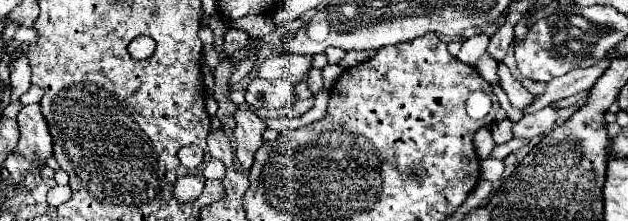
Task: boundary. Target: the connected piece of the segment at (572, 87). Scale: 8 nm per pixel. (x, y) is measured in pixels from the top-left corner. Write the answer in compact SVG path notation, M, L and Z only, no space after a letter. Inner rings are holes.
M601 63L601 67L589 67L589 69L577 69L577 71L571 71L571 73L565 73L557 79L551 79L547 83L547 89L543 95L535 97L531 101L529 107L523 109L523 113L537 113L545 107L549 107L551 103L559 101L559 99L565 99L565 97L571 97L571 95L577 95L581 91L589 91L593 87L593 83L605 73L605 67L609 63Z

